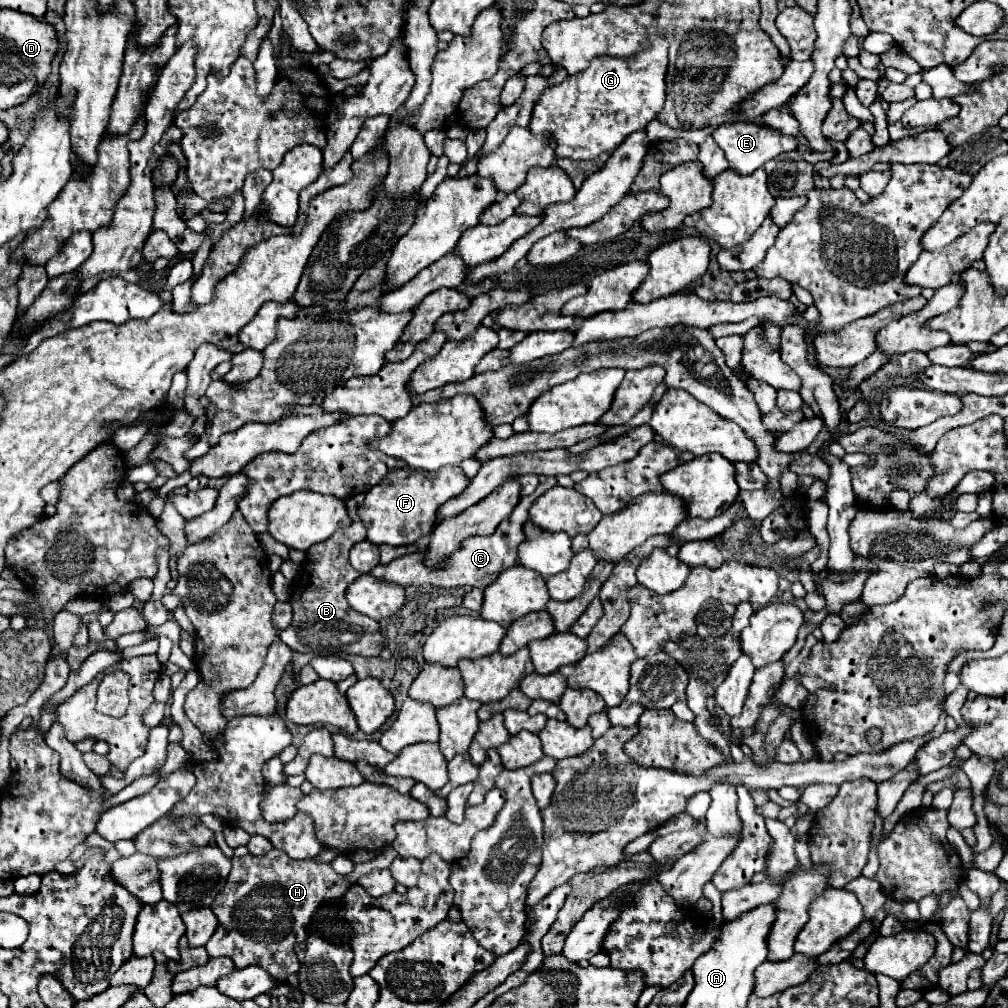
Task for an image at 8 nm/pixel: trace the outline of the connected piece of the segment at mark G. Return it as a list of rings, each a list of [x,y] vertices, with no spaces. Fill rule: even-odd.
[[[650,37],[644,51],[632,57],[600,55],[590,61],[590,67],[582,73],[568,75],[562,83],[546,89],[532,113],[532,133],[550,133],[556,141],[556,155],[568,159],[596,159],[600,153],[612,153],[628,135],[656,119],[660,107],[664,107],[666,95],[666,69],[668,69],[668,41],[664,37]]]

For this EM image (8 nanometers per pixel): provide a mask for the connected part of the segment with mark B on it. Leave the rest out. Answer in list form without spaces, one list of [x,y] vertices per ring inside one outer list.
[[[348,499],[348,513],[352,513],[352,525],[348,529],[338,529],[328,541],[322,541],[308,549],[308,561],[304,563],[302,581],[292,593],[294,619],[288,629],[280,633],[280,639],[294,651],[314,653],[314,655],[364,655],[378,657],[386,645],[386,639],[380,631],[380,625],[354,609],[350,609],[344,591],[358,577],[348,561],[350,549],[366,539],[366,529],[356,515],[356,501]]]

